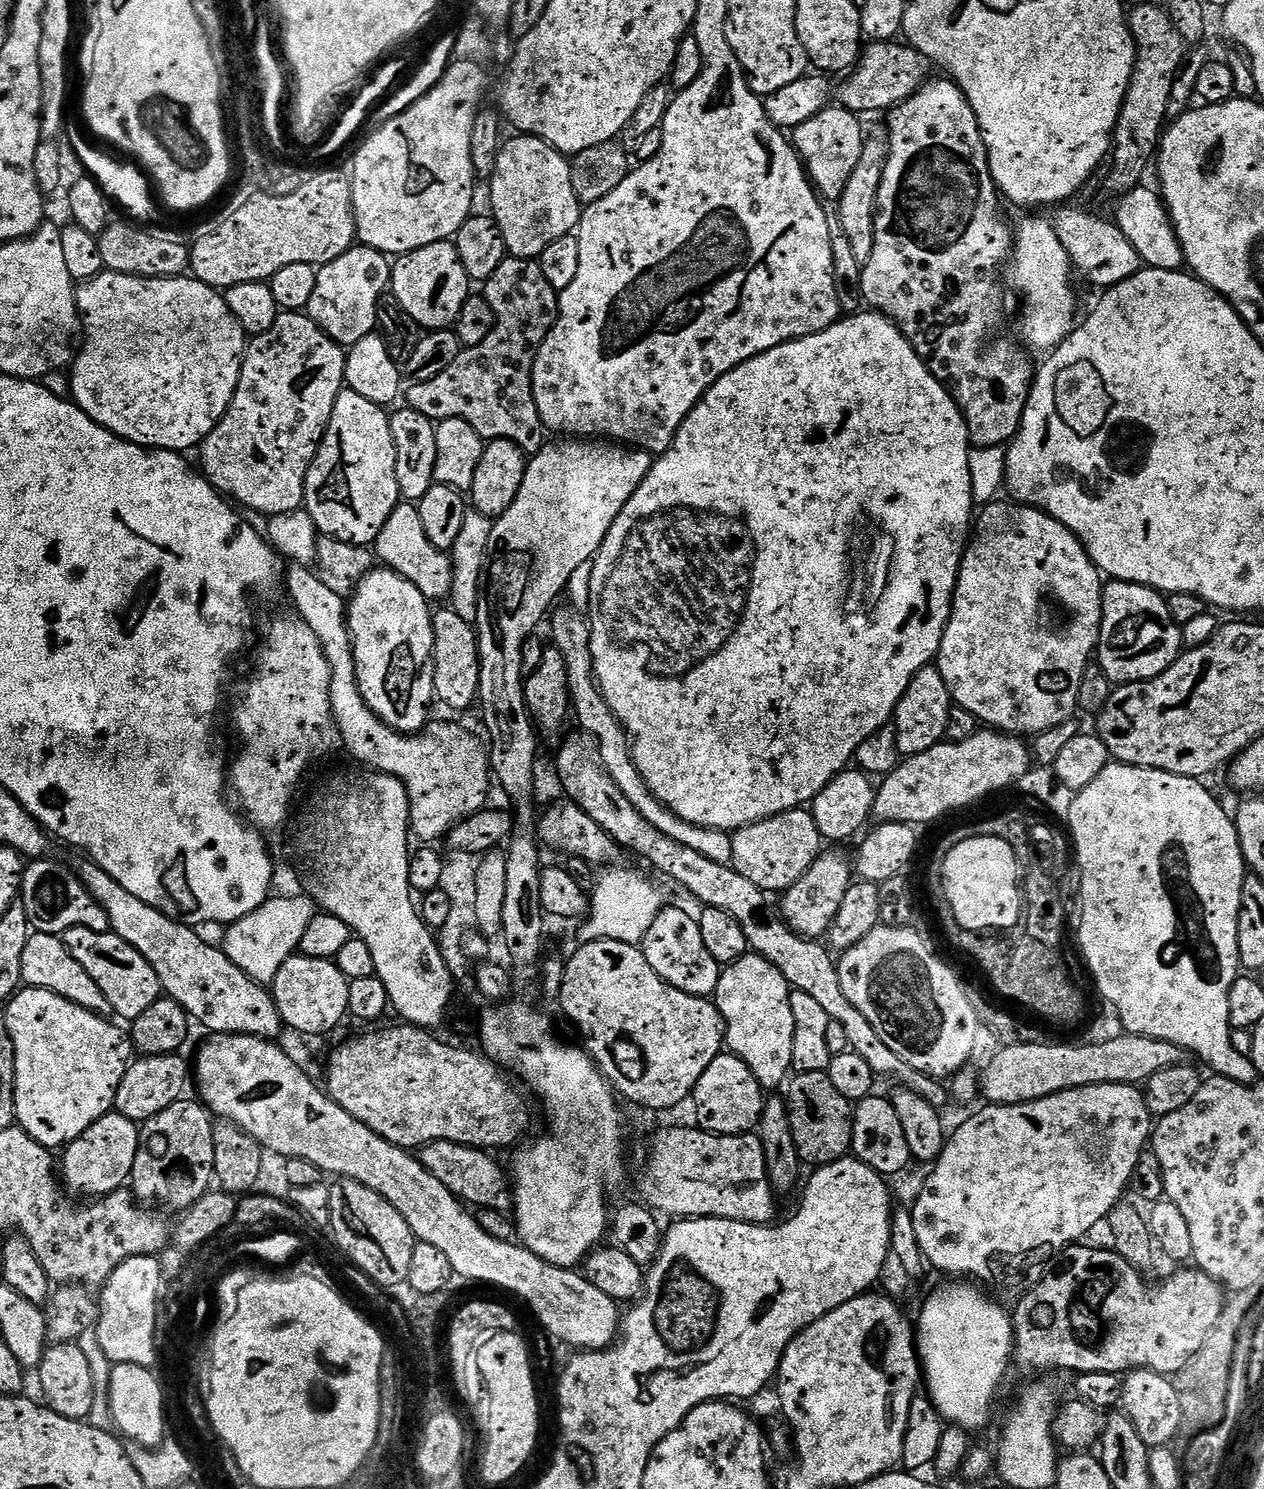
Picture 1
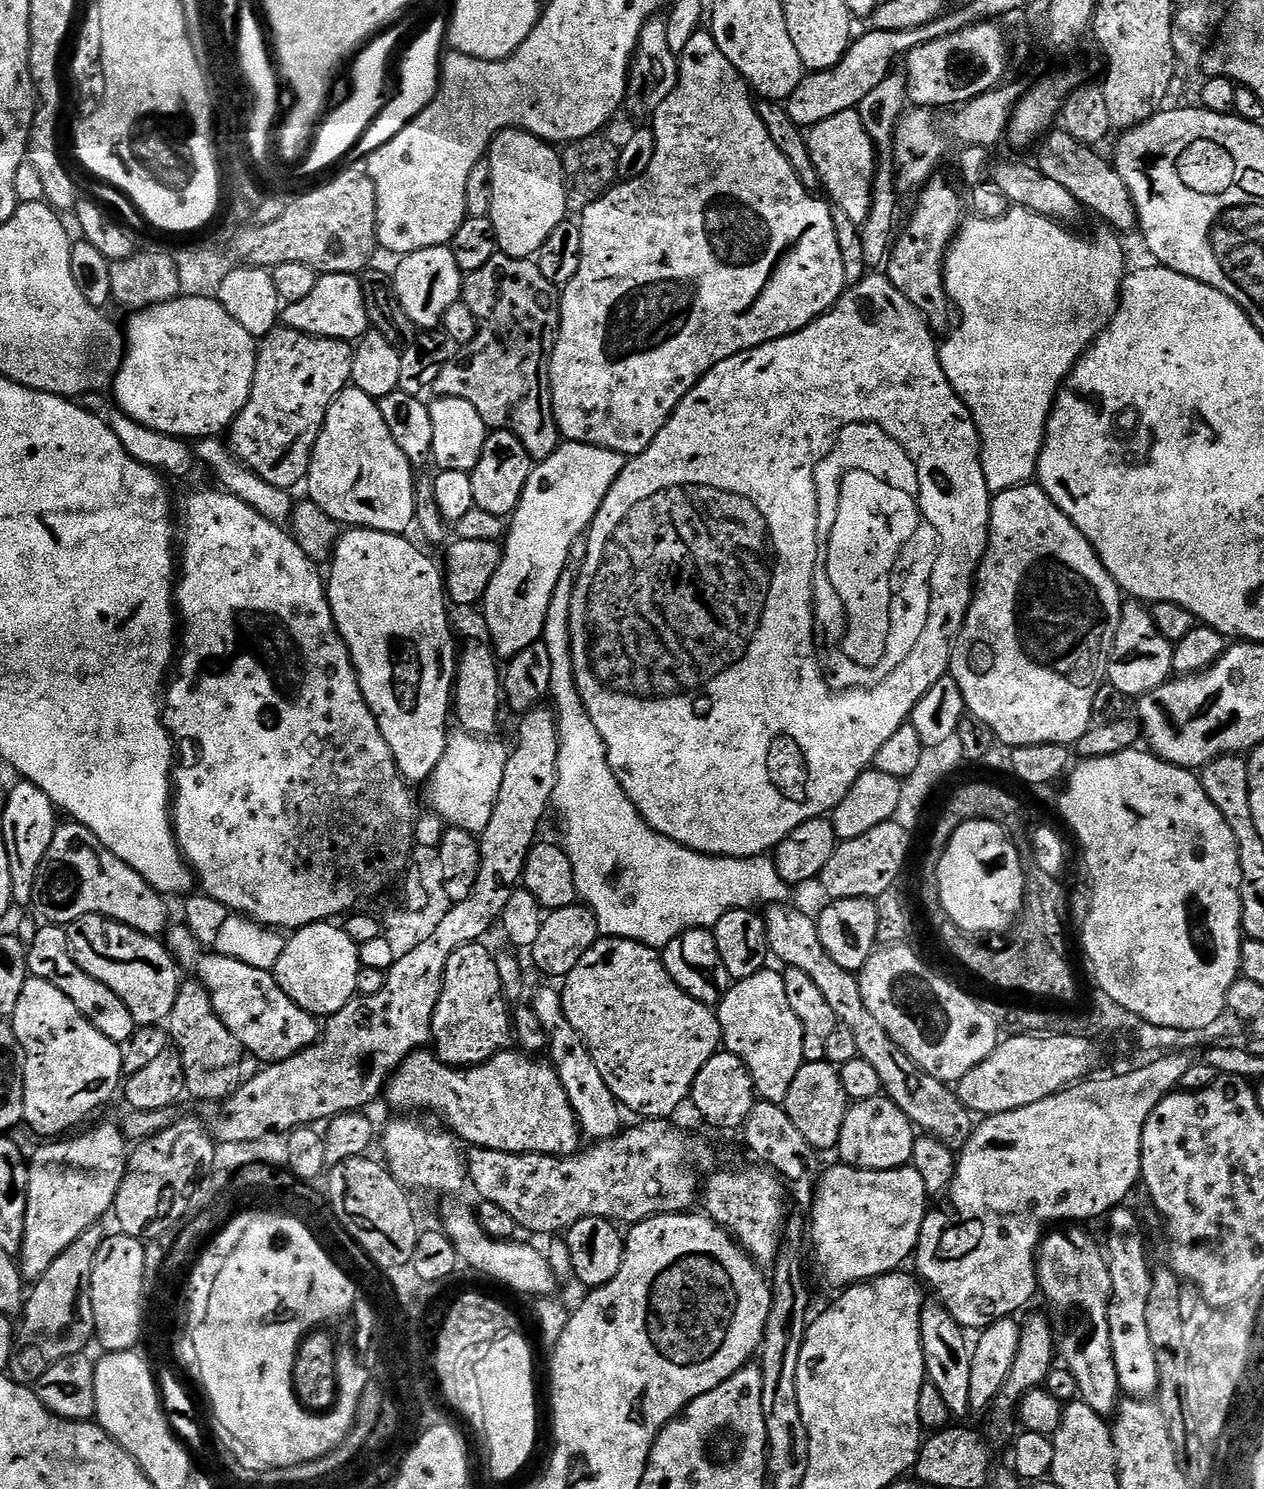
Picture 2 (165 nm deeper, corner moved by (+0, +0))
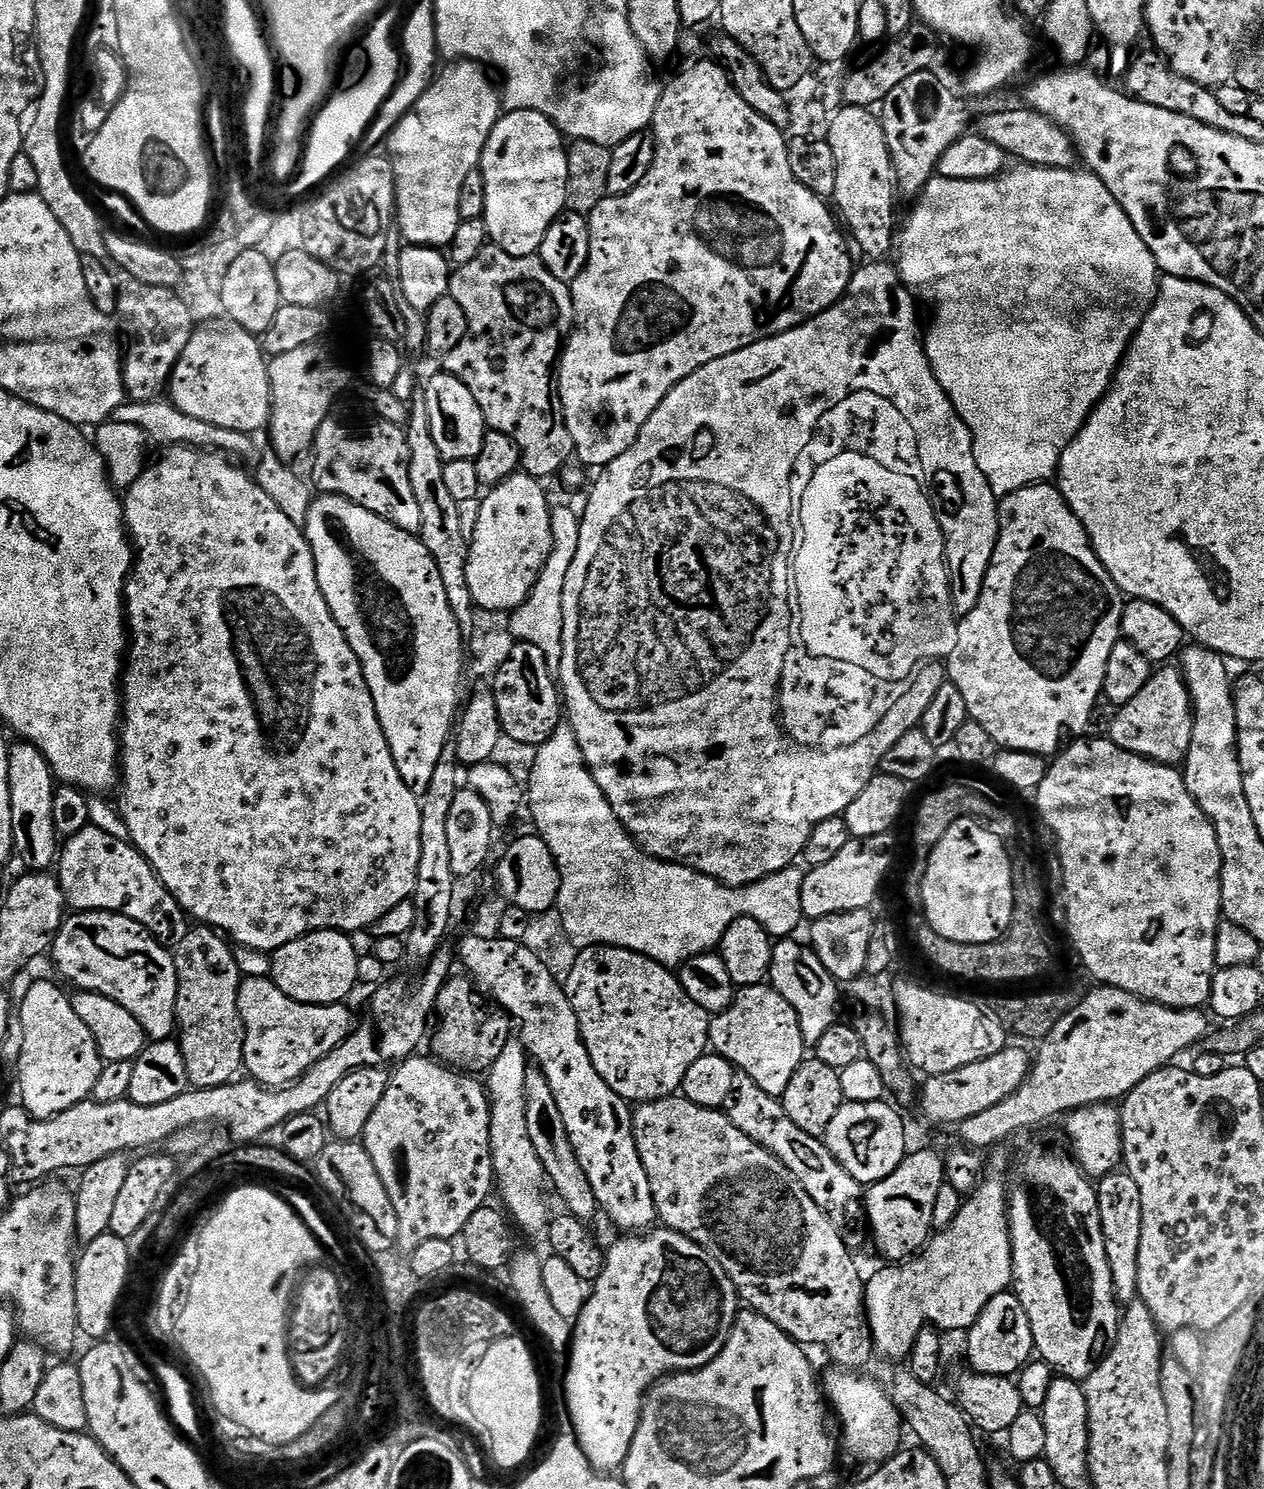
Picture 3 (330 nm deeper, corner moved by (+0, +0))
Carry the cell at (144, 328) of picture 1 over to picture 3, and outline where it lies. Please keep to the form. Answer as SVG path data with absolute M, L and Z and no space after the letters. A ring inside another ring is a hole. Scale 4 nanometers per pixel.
M219 319L201 328L199 325L193 331L190 342L186 342L186 350L182 350L182 358L178 358L178 366L174 366L172 371L170 399L178 410L182 410L182 414L190 414L190 418L199 418L213 426L226 426L226 430L263 433L272 413L272 390L266 353L261 341L253 333L230 319Z

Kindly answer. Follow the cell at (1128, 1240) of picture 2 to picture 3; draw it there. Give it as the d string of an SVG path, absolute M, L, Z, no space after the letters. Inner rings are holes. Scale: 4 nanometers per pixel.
M1124 1170L1099 1177L1095 1190L1102 1222L1102 1238L1106 1242L1106 1262L1110 1262L1116 1299L1125 1306L1138 1296L1138 1242L1142 1242L1142 1193L1134 1183L1134 1178L1130 1178Z

